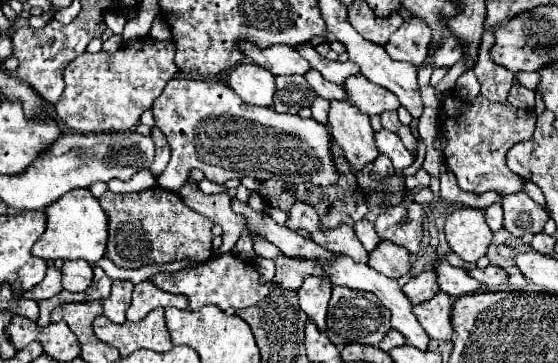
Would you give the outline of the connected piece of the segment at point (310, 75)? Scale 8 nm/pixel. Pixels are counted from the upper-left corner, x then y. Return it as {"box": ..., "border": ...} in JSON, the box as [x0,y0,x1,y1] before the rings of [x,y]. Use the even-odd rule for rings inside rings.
{"box":[304,69,348,99],"border":[[[308,69],[304,79],[310,83],[310,87],[324,99],[348,99],[346,97],[346,91],[342,85],[336,85],[336,83],[330,83],[326,81],[316,69]]]}

